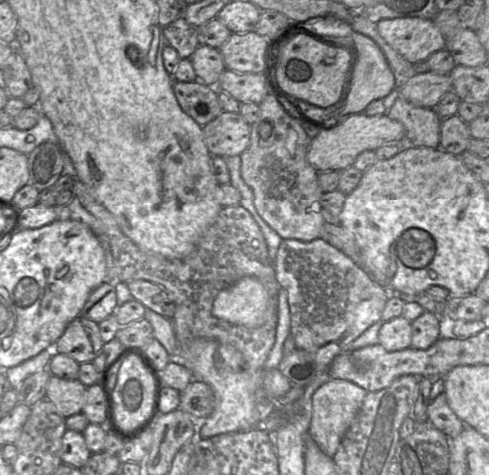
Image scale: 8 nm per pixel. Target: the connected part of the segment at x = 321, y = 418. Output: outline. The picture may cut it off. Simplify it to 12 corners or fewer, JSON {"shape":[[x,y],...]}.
{"shape":[[329,379],[312,396],[308,435],[335,455],[366,394]]}

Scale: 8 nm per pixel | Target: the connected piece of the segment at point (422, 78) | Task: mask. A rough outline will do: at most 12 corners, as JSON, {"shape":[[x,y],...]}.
{"shape":[[449,74],[414,75],[395,90],[433,109],[452,90]]}

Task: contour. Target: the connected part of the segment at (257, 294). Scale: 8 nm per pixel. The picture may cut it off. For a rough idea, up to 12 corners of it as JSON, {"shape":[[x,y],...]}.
{"shape":[[244,277],[219,292],[212,314],[257,328],[275,315],[275,298]]}

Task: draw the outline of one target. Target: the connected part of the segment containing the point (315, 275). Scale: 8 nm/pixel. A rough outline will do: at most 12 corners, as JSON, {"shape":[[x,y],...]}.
{"shape":[[321,238],[274,260],[296,348],[321,370],[390,294]]}

